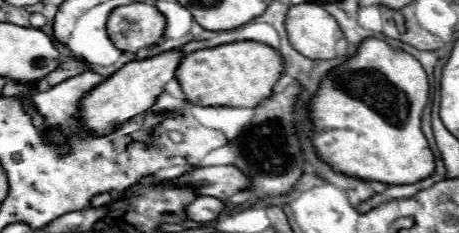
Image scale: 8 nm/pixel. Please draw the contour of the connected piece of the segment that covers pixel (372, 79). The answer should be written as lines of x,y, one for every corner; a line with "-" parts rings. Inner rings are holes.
365,38
353,56
329,70
309,102
311,144
317,156
335,172
383,184
415,184
435,170
433,152
421,130
421,114
429,98
429,84
423,66
415,56
389,46
379,38

